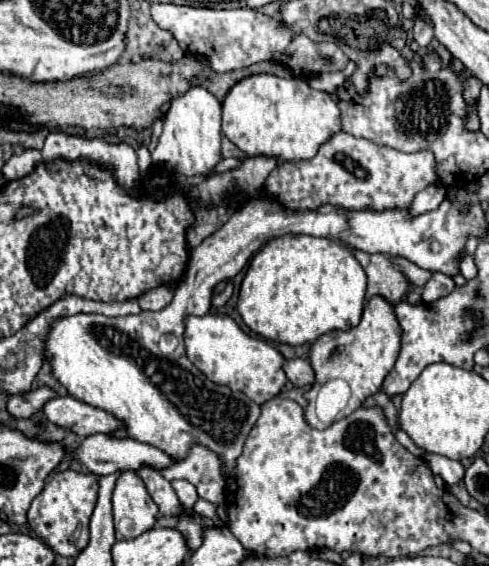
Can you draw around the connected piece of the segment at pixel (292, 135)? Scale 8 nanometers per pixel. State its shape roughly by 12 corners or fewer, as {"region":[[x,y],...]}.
{"region":[[255,74],[223,100],[247,156],[307,160],[341,132],[303,78]]}

